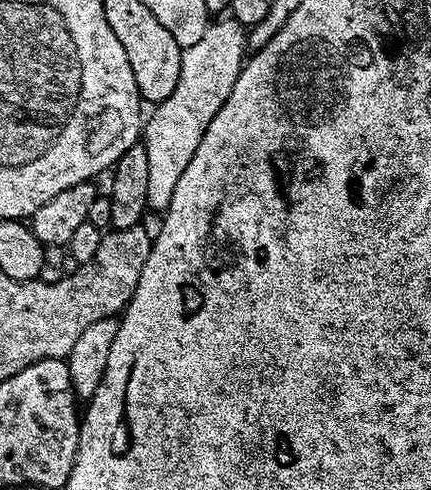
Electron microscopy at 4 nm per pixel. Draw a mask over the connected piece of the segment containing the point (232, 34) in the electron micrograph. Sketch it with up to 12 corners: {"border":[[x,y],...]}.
{"border":[[209,22],[142,127],[156,239],[170,197],[246,62],[246,28]]}

